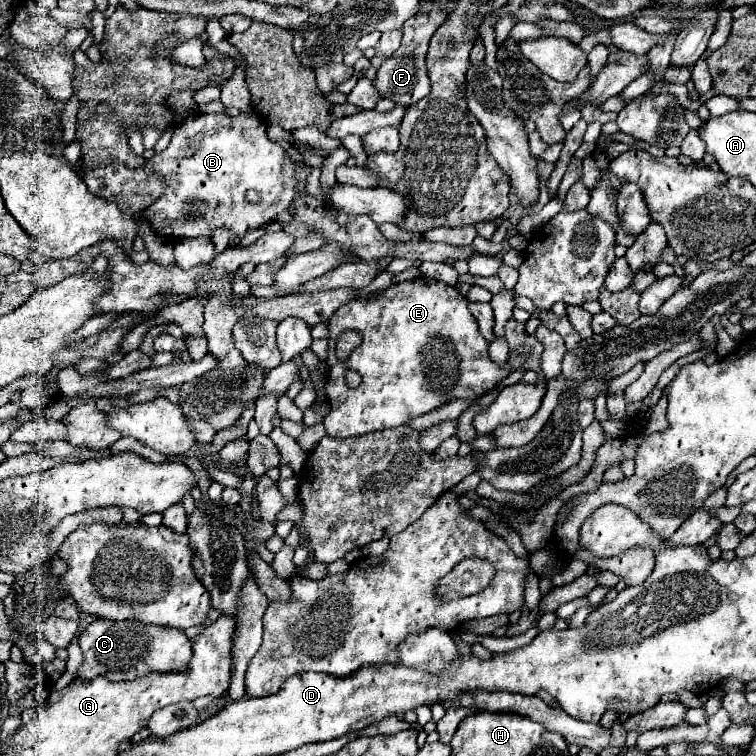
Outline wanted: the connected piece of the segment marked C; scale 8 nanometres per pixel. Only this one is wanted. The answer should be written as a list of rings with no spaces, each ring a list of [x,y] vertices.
[[[93,620],[81,634],[79,646],[83,664],[77,670],[79,678],[105,676],[113,682],[133,680],[149,672],[177,672],[187,668],[191,660],[191,640],[177,628],[155,626],[139,620]]]

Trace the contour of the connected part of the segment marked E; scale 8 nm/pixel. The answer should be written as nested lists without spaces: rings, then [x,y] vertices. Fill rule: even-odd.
[[[417,278],[409,282],[399,282],[385,290],[383,296],[377,298],[359,298],[343,304],[331,318],[329,318],[329,358],[335,358],[335,338],[345,332],[347,328],[357,328],[363,336],[361,346],[357,346],[349,360],[339,362],[329,368],[325,396],[331,404],[331,412],[325,416],[323,426],[327,428],[327,436],[331,438],[351,438],[361,436],[375,430],[395,428],[407,424],[411,418],[427,414],[443,404],[453,400],[475,400],[485,392],[493,390],[503,378],[509,376],[511,366],[495,364],[487,354],[487,340],[479,332],[477,320],[467,308],[467,300],[457,292],[455,286],[447,286],[443,282],[431,278]],[[357,370],[363,378],[361,386],[351,390],[345,384],[345,372]]]

